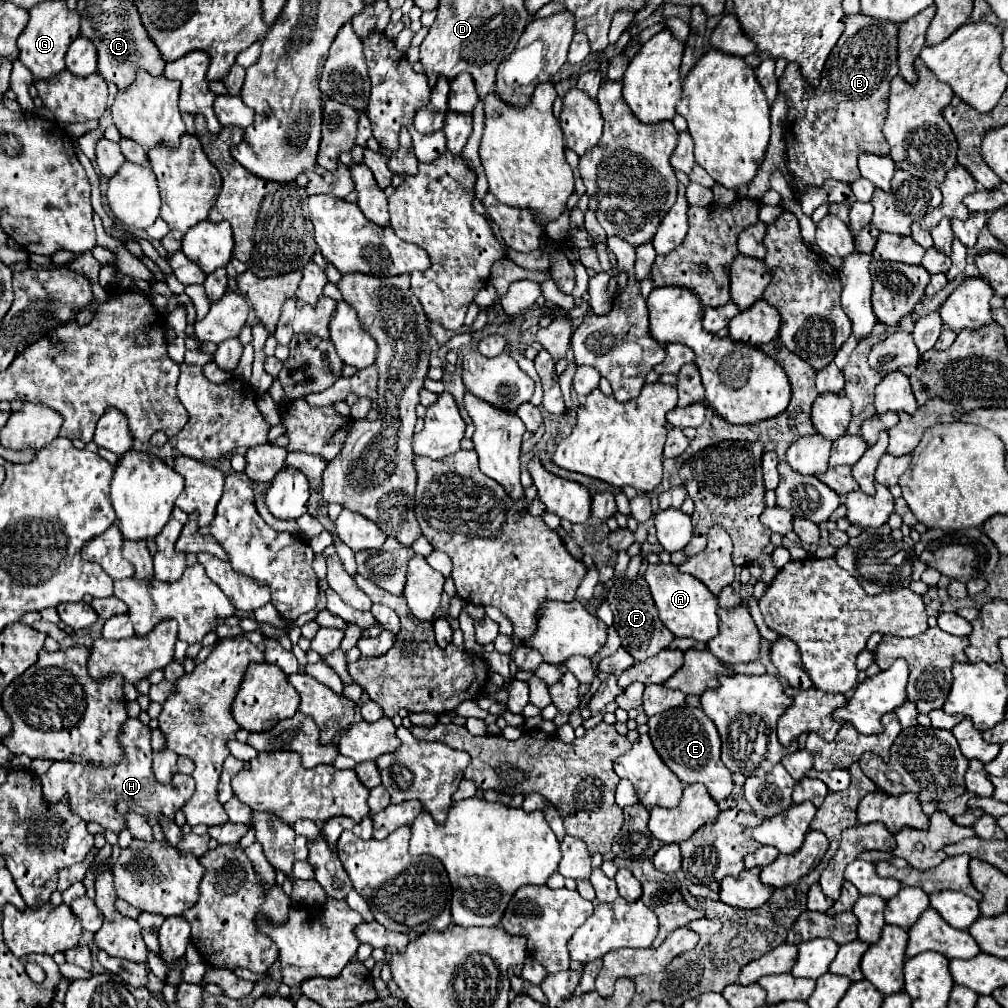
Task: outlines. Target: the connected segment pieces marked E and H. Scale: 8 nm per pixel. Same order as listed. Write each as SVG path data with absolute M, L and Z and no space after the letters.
M689 705L677 707L673 711L663 711L663 715L649 717L649 737L653 739L653 747L657 749L663 763L685 783L703 783L709 795L719 803L727 799L733 791L731 771L721 763L721 739L713 721L703 715L701 707L693 709Z
M127 719L125 727L121 727L121 745L125 747L125 759L117 767L94 767L71 761L54 762L47 773L43 773L41 787L43 787L43 801L47 807L57 805L61 801L67 803L71 813L79 815L85 823L95 821L107 831L121 833L127 827L127 813L149 815L155 821L167 817L175 821L175 813L183 809L183 805L191 799L195 790L195 783L191 775L177 773L169 787L161 787L153 779L151 771L151 729L143 725L139 719Z

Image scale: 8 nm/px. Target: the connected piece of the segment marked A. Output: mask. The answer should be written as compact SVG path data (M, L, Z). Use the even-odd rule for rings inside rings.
M673 563L647 565L645 581L659 609L659 619L669 631L673 631L675 637L691 637L695 641L707 643L709 639L717 635L717 625L719 625L717 607L719 605L717 605L717 597L705 587L705 583L701 583L697 577L689 573L679 571L679 567Z

